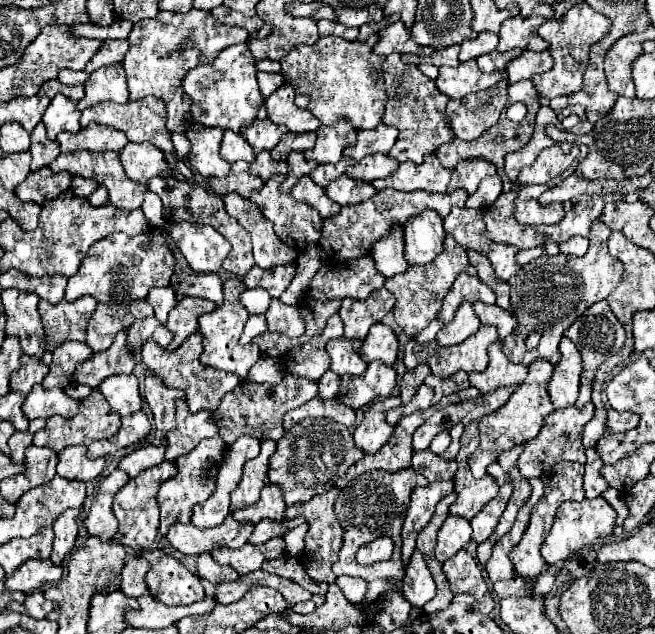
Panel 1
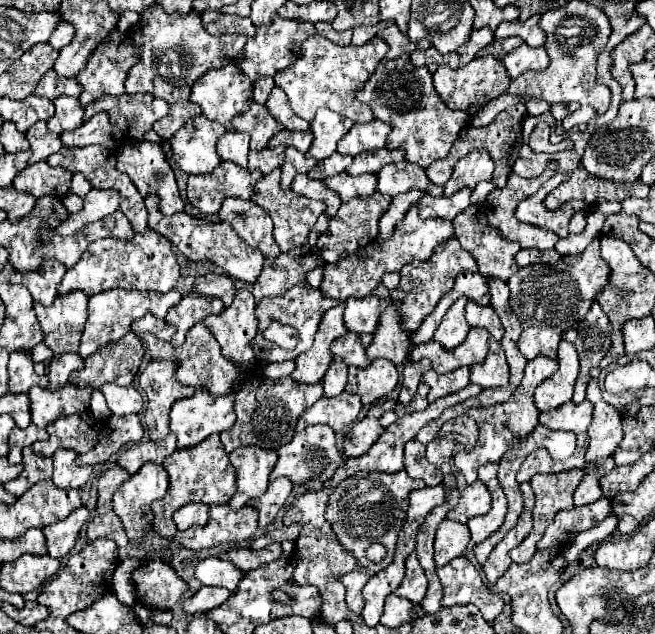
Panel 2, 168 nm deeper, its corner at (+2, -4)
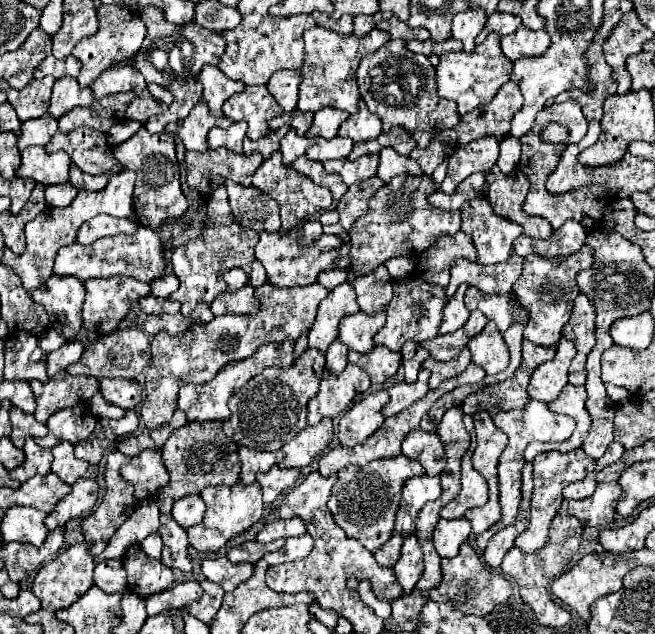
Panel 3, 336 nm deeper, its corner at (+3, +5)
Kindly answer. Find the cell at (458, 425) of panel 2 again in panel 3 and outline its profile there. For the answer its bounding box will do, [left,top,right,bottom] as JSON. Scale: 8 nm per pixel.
[441,415,487,519]

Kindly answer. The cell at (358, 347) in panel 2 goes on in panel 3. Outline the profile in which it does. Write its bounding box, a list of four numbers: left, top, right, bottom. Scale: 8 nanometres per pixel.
[339,309,385,353]

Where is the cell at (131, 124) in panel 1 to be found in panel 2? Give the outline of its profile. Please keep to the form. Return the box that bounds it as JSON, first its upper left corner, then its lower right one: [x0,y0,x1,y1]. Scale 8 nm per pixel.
[84,94,168,142]

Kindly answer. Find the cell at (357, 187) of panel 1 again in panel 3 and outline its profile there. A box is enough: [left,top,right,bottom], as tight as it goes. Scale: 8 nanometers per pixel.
[323,153,379,187]

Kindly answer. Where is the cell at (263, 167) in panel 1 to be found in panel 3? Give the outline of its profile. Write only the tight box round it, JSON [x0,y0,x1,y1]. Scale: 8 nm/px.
[243,125,291,159]

